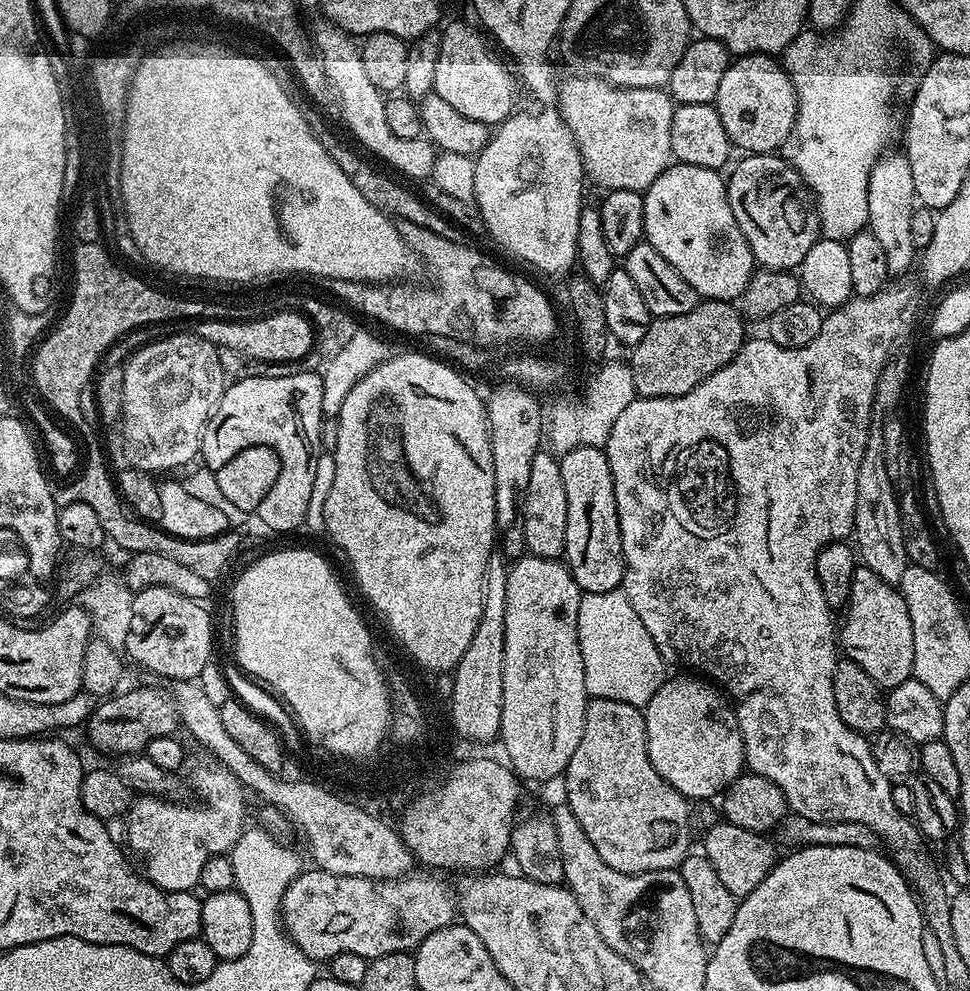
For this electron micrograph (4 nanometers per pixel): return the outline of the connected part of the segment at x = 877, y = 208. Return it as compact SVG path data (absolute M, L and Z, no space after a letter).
M889 151L880 157L868 175L868 222L867 227L882 242L882 254L886 254L889 273L904 272L913 267L918 256L910 239L910 218L916 211L918 201L914 190L914 178L910 174L910 162L903 151Z

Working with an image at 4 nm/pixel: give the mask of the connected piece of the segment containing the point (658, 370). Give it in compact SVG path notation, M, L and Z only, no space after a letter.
M701 299L690 314L655 317L642 342L630 352L635 395L649 400L681 396L694 390L694 386L710 378L710 374L729 364L738 354L746 339L743 319L735 303L706 299Z

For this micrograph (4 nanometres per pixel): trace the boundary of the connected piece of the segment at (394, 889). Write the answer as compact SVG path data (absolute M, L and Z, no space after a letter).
M301 871L292 879L280 903L280 919L288 937L317 962L327 962L343 952L362 954L362 958L367 960L382 958L382 954L411 953L430 934L434 934L434 930L447 928L458 916L457 893L436 874L409 874L396 880L383 880L313 871Z

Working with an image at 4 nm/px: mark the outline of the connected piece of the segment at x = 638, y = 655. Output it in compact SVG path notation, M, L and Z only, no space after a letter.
M623 591L581 595L578 642L582 650L584 685L589 697L610 698L643 709L664 685L666 662Z

